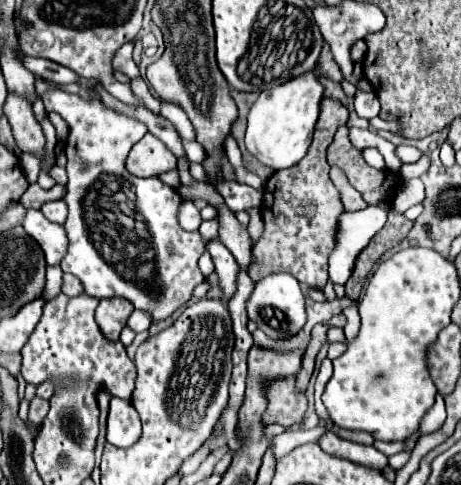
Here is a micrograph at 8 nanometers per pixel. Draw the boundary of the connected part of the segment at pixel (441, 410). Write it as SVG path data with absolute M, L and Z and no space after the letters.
M437 395L437 401L435 405L427 411L427 415L423 417L423 423L419 427L421 433L431 433L431 431L437 431L445 421L445 403L443 403L443 397Z

